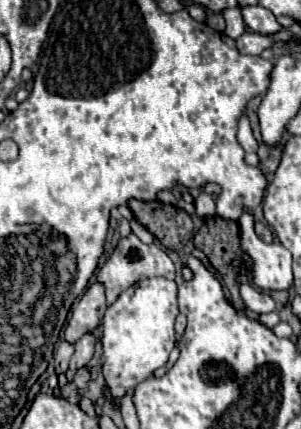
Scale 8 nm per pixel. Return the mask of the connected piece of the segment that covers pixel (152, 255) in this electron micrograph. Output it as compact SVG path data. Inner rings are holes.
M130 234L128 238L122 238L116 246L116 250L112 252L112 256L106 260L106 264L100 268L98 272L98 282L104 284L106 288L106 298L108 304L112 304L128 286L132 286L134 282L138 282L140 278L154 278L154 276L164 276L168 280L174 280L174 262L168 258L168 254L158 246L158 244L144 244L140 238L136 238L134 234Z

